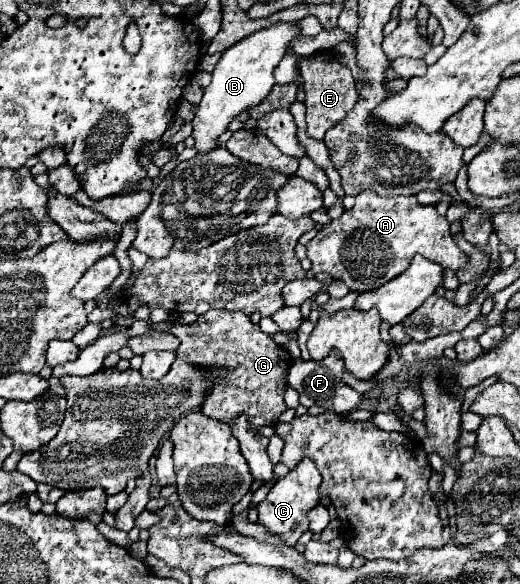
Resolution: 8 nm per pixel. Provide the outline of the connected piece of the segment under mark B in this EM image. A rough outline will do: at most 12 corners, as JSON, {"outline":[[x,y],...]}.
{"outline":[[297,24],[237,42],[215,64],[193,118],[197,154],[263,102]]}

